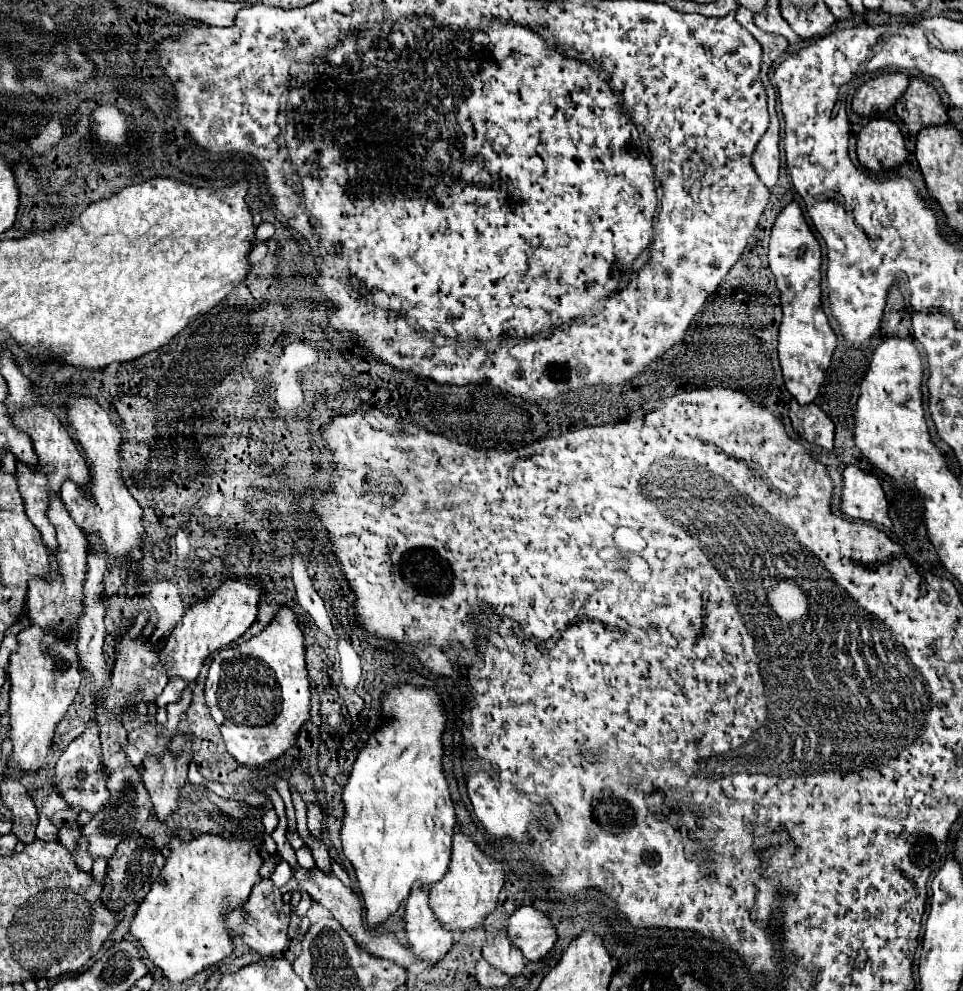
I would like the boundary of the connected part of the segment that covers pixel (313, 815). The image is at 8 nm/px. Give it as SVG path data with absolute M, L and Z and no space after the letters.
M308 803L308 831L310 837L316 841L322 841L322 833L324 833L324 811L318 803Z

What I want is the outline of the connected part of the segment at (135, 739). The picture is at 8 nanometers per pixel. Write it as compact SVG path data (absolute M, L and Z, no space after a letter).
M146 723L128 733L128 738L122 744L122 749L134 766L140 766L146 755L160 755L164 749L164 743L166 741L156 735L154 725Z

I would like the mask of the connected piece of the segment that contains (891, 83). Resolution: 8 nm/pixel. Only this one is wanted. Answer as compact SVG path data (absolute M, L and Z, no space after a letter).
M880 73L866 81L852 99L852 111L862 117L886 113L908 89L906 73Z

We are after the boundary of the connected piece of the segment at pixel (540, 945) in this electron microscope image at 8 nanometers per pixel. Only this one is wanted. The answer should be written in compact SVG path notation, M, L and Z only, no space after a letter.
M524 905L508 919L508 937L528 961L540 961L556 943L558 933L552 921L538 909Z

